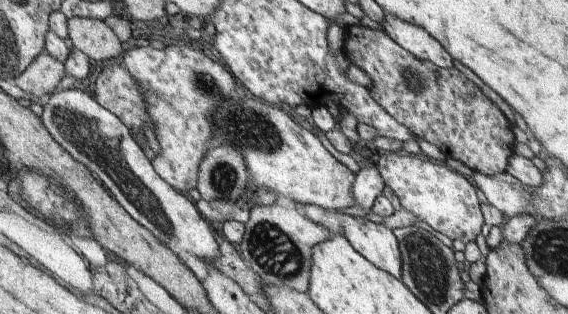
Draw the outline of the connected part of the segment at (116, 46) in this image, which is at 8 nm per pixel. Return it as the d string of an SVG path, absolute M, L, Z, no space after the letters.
M74 17L68 19L68 37L72 44L87 57L95 61L105 61L119 57L123 51L121 41L109 29L105 20Z

